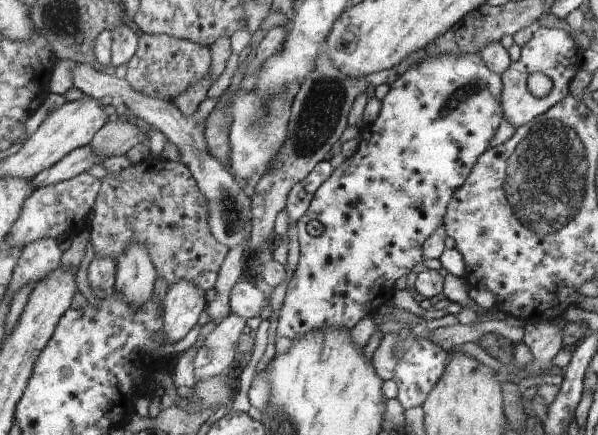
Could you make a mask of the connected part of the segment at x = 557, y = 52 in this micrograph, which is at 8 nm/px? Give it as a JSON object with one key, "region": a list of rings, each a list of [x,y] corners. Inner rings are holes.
{"region":[[[540,27],[533,33],[531,39],[521,47],[521,55],[517,61],[512,61],[503,74],[503,109],[505,118],[511,120],[517,128],[528,124],[537,116],[544,114],[554,105],[558,105],[569,95],[568,88],[572,78],[581,68],[582,51],[574,38],[563,29]],[[534,73],[542,73],[552,79],[553,87],[550,94],[537,97],[530,92],[528,81]]]}

